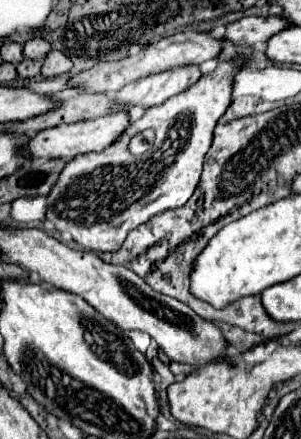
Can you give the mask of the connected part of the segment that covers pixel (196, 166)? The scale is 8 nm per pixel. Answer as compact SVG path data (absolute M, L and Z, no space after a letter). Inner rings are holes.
M241 60L219 64L213 74L203 76L189 92L173 96L173 100L157 108L149 108L143 118L131 122L105 150L69 160L47 196L45 220L51 222L55 230L71 234L85 250L117 252L133 228L157 212L183 206L199 184L213 128L231 104L233 72L239 68ZM145 128L155 130L155 142L145 154L133 156L127 150L127 142Z

